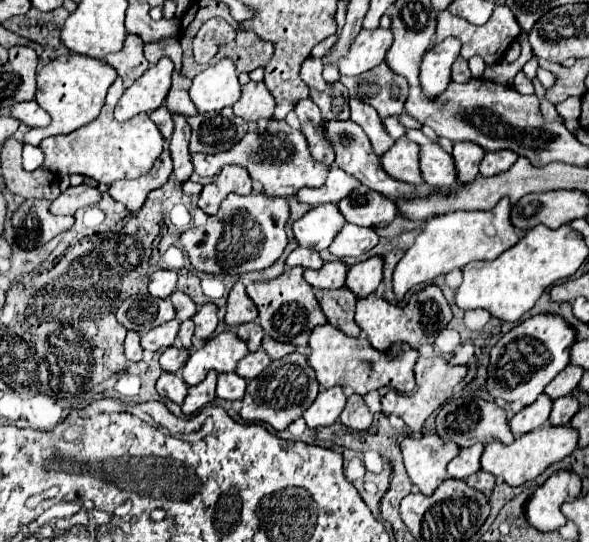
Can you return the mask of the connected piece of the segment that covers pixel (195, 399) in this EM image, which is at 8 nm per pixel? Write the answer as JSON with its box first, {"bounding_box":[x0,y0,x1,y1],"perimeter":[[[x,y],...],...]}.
{"bounding_box":[181,373,217,415],"perimeter":[[[207,373],[207,377],[199,385],[189,387],[189,393],[181,405],[183,415],[193,415],[199,409],[203,409],[203,405],[211,403],[215,399],[215,383],[217,383],[217,373]]]}

